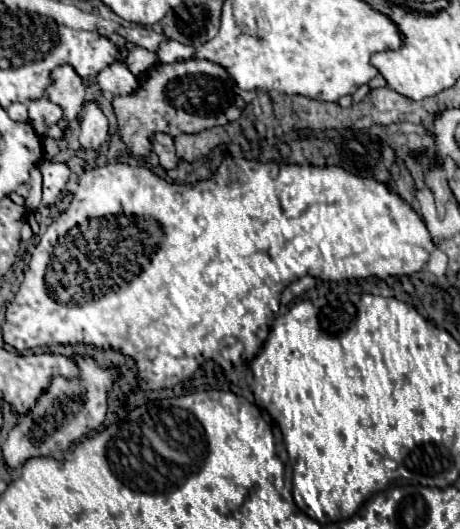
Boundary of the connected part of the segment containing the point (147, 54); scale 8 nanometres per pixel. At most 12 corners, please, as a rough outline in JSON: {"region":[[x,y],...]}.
{"region":[[127,43],[127,67],[143,77],[157,55]]}

